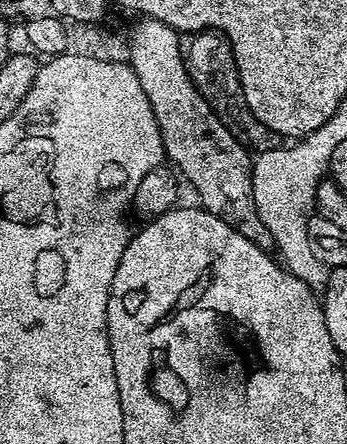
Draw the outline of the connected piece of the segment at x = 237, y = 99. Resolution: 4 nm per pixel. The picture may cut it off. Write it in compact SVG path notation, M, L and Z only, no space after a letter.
M200 29L189 39L185 38L180 44L184 54L184 64L188 77L195 83L200 95L214 109L216 116L231 129L237 139L243 141L249 152L276 151L282 146L282 137L276 131L270 131L246 105L246 93L240 84L240 74L236 68L236 58L232 52L232 42L215 29Z

